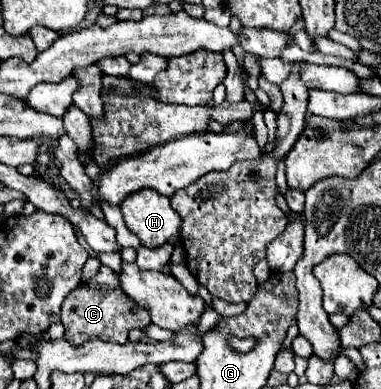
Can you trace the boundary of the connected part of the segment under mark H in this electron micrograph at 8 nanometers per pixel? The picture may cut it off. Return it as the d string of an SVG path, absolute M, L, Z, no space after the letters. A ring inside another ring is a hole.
M150 188L128 196L128 200L120 204L120 210L128 230L134 232L146 248L158 248L172 238L180 238L180 214L170 206L170 198L164 198Z

